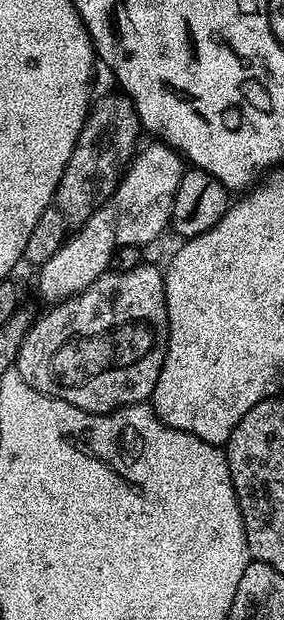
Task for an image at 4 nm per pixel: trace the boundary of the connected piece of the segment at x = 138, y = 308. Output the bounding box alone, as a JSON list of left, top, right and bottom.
[16,265,170,413]

